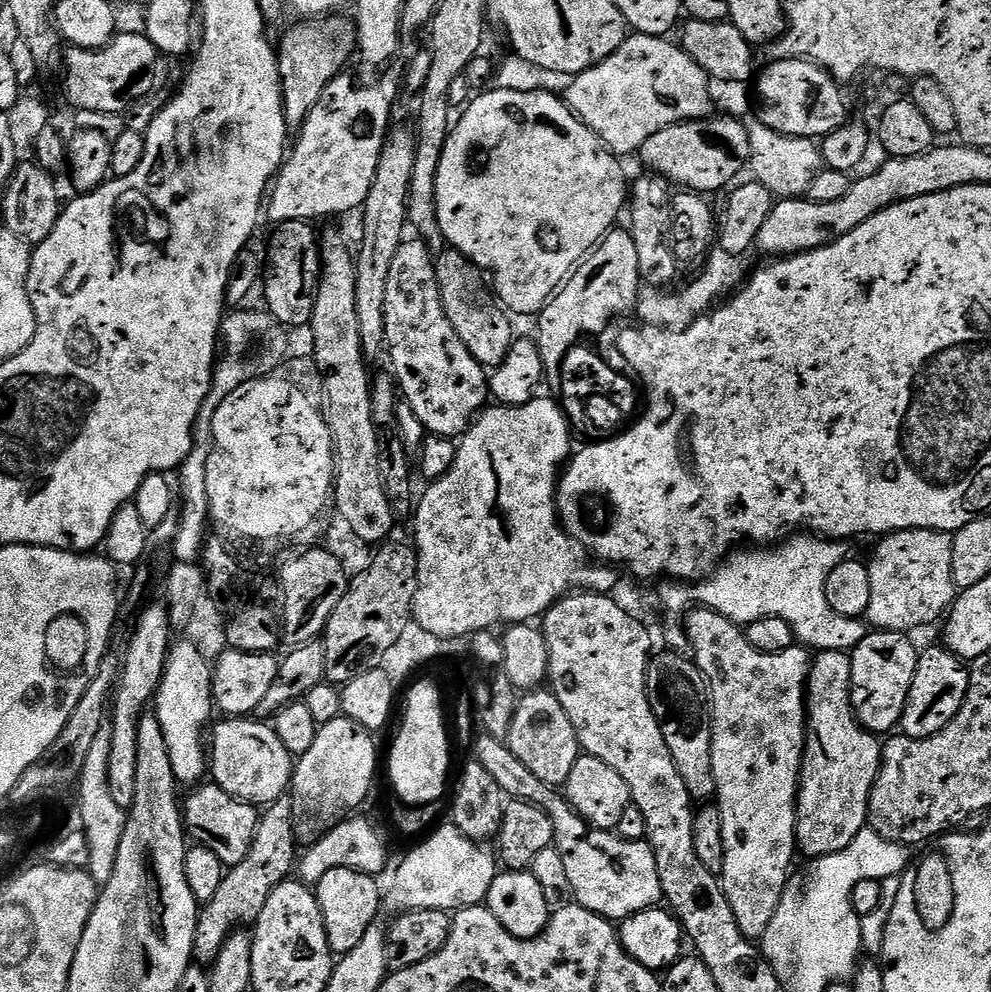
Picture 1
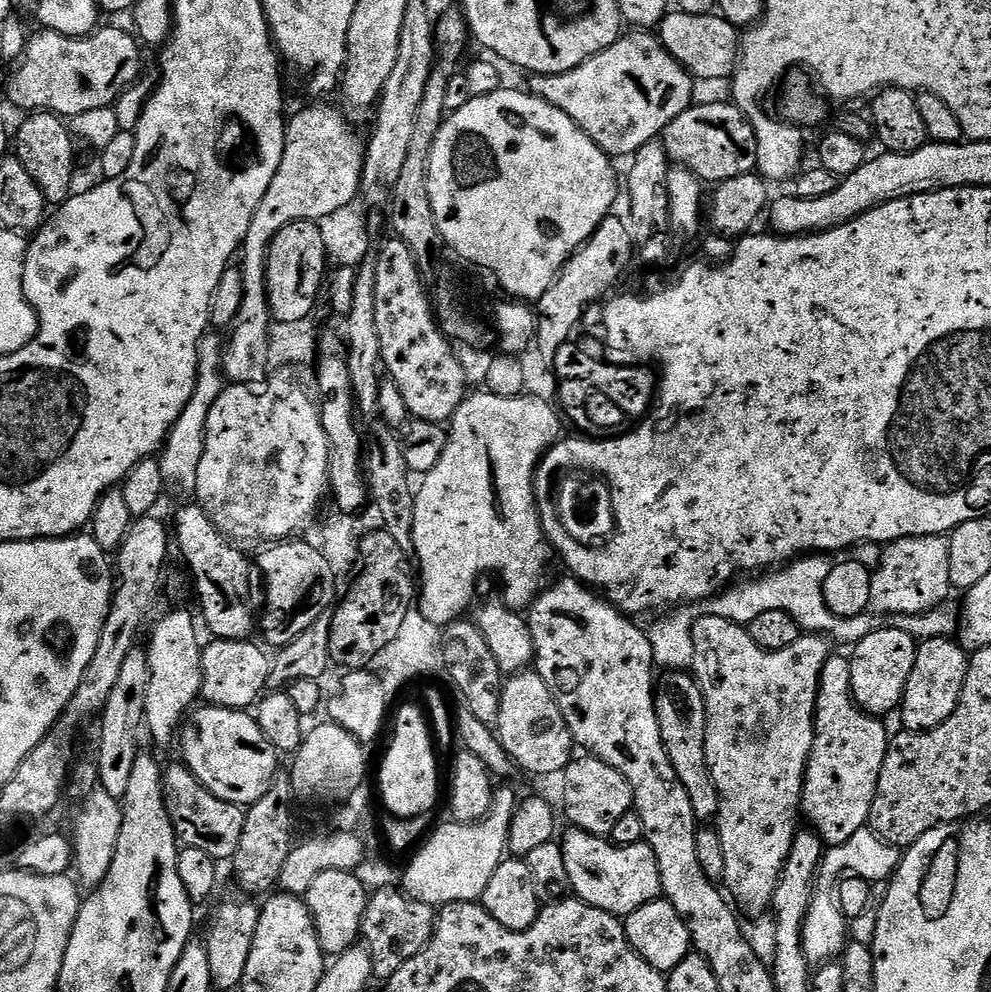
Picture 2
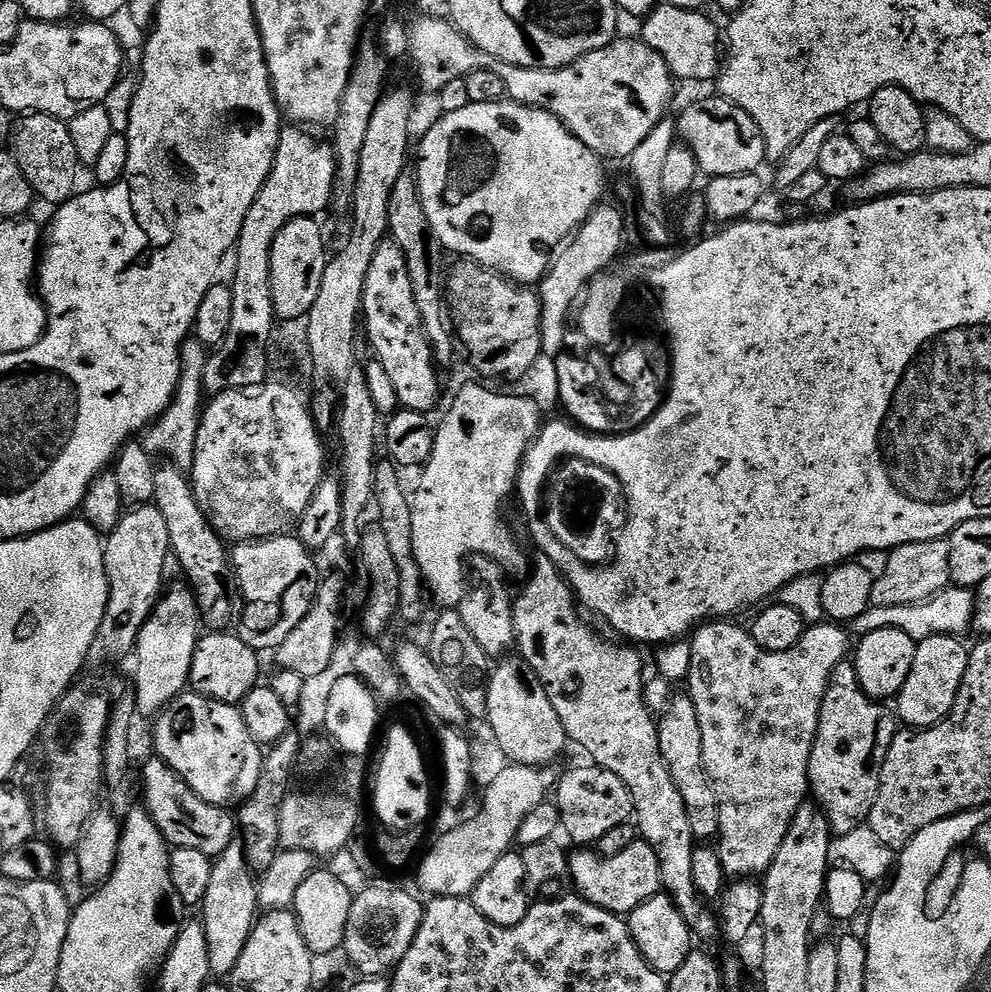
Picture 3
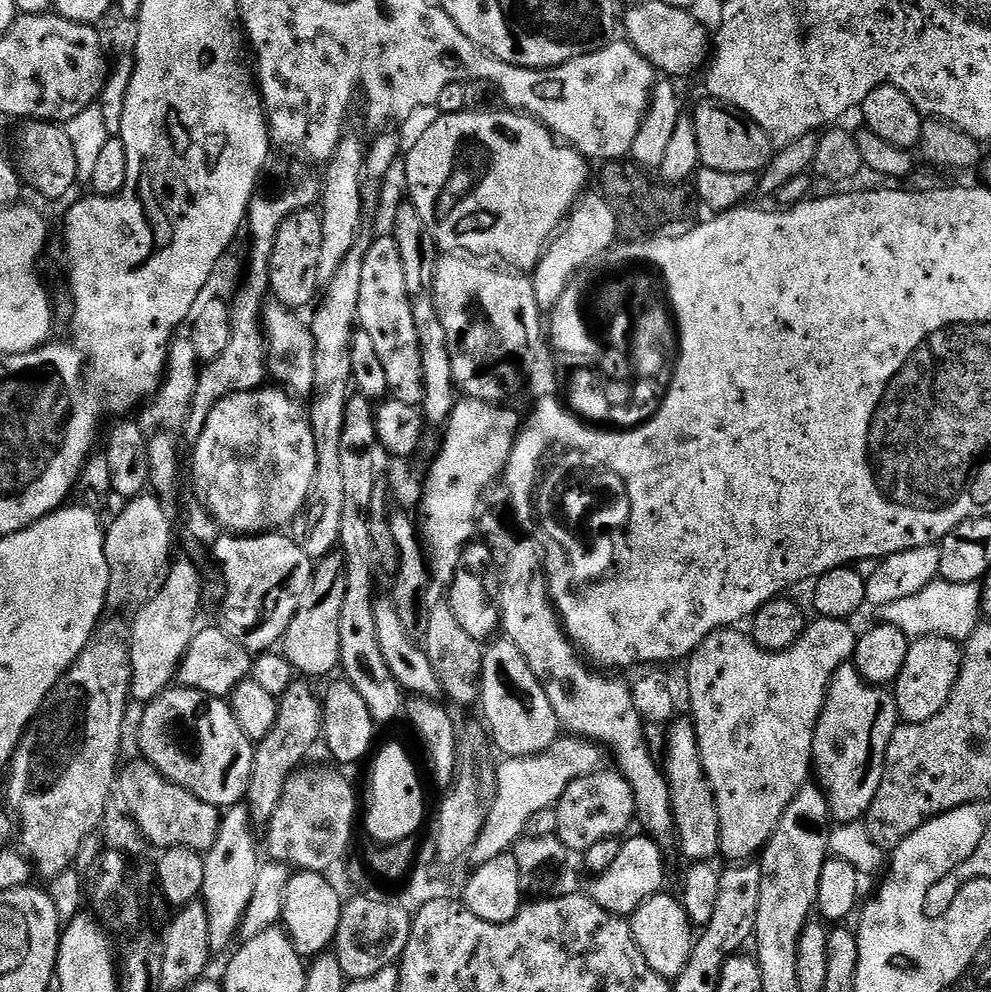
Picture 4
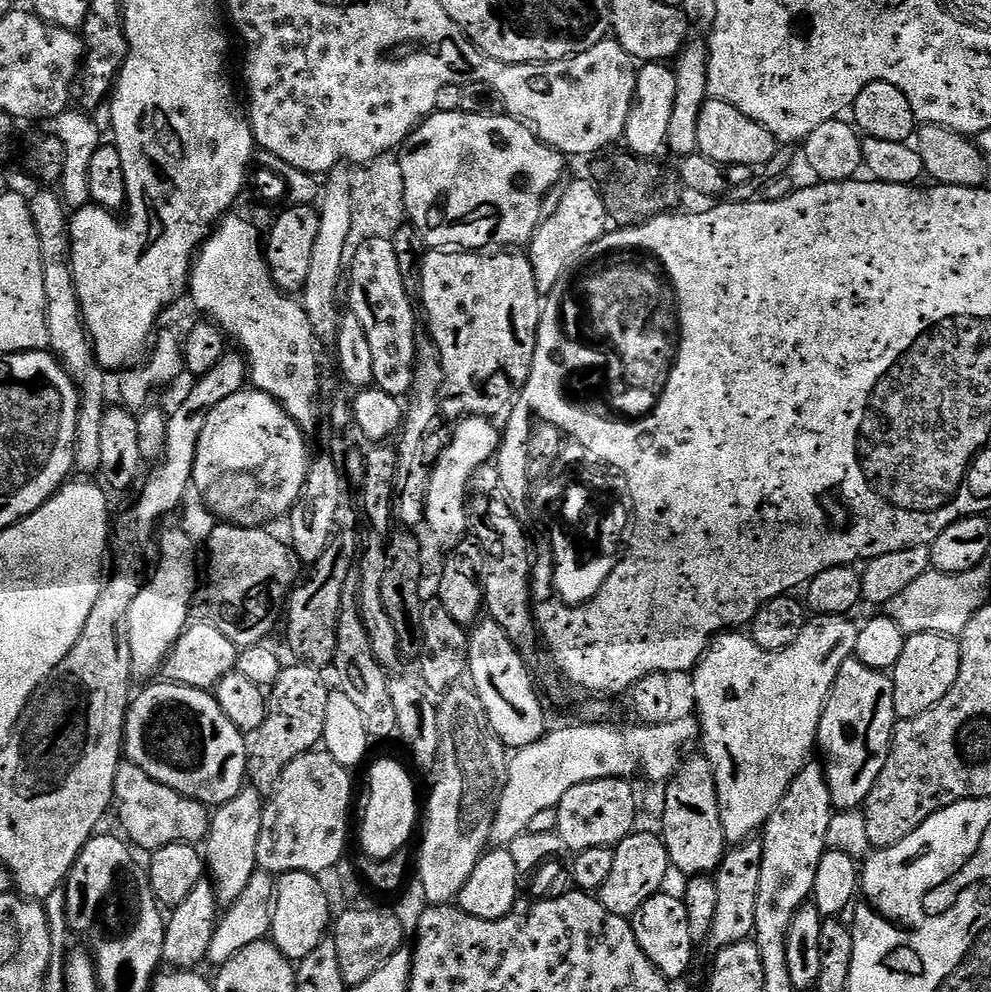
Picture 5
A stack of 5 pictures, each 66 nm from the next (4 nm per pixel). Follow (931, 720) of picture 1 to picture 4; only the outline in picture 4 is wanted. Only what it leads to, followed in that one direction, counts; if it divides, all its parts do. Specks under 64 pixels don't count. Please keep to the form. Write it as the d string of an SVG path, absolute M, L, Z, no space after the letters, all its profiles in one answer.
M923 636L920 640L909 643L906 662L902 662L902 670L894 685L896 710L903 723L921 724L934 718L934 714L946 706L960 673L961 659L962 648L955 640L941 636Z

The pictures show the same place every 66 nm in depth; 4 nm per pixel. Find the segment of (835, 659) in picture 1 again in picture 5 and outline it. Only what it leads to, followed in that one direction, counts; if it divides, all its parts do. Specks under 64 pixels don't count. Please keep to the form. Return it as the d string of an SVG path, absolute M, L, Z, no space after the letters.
M855 658L842 662L838 678L828 695L818 726L818 756L830 786L833 809L856 810L874 790L882 766L886 766L892 732L898 723L894 710L894 682L888 672L879 672Z

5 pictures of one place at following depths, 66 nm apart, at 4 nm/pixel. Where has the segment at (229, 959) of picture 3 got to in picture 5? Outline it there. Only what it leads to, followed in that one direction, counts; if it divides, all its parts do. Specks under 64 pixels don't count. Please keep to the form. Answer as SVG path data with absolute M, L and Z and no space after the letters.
M245 786L230 802L219 805L211 813L212 824L208 827L208 839L202 848L206 872L216 891L216 903L220 906L233 904L246 890L250 878L258 871L258 834L262 830L262 814L266 800L257 788Z

